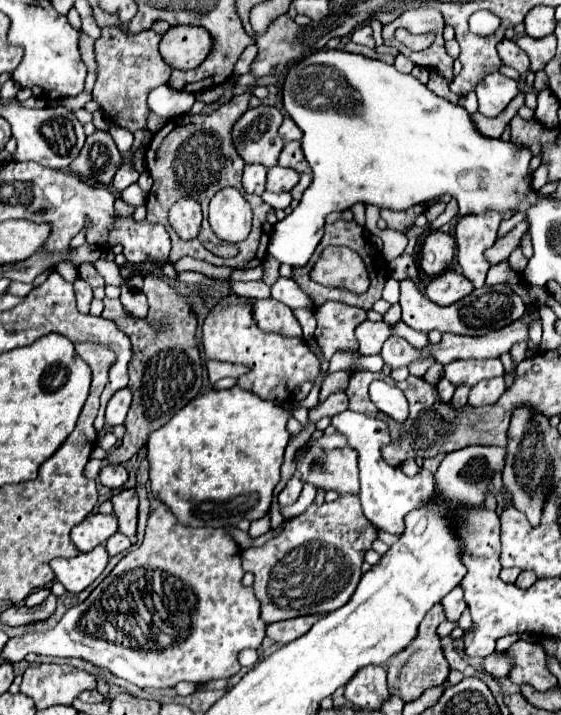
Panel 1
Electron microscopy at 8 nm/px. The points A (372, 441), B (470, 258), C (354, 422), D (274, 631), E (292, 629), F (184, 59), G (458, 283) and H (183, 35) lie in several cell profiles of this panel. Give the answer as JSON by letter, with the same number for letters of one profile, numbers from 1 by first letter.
{"A":1,"B":2,"C":1,"D":3,"E":3,"F":4,"G":5,"H":4}

